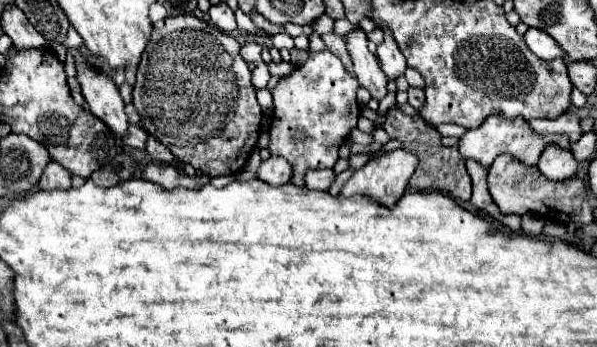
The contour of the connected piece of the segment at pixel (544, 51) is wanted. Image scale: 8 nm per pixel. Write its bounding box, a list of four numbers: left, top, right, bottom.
[525,29,565,59]

